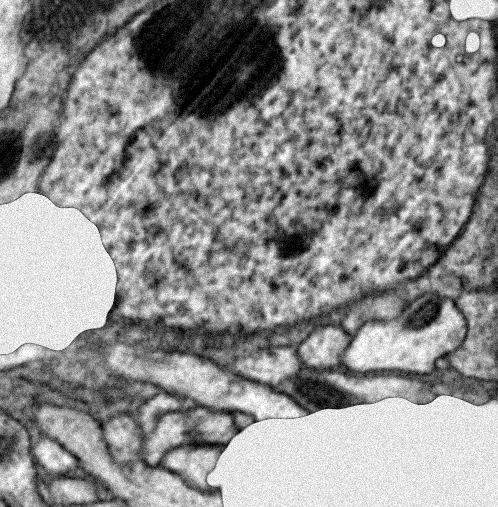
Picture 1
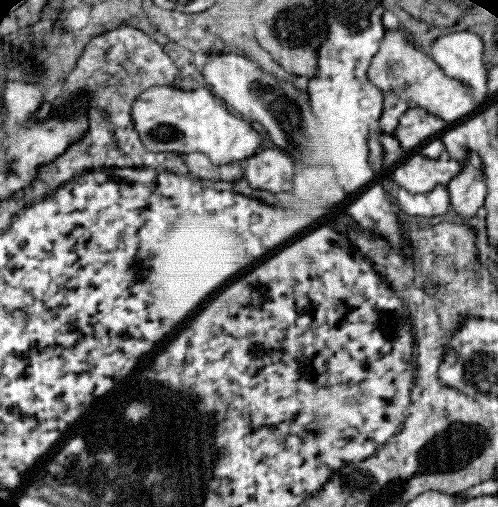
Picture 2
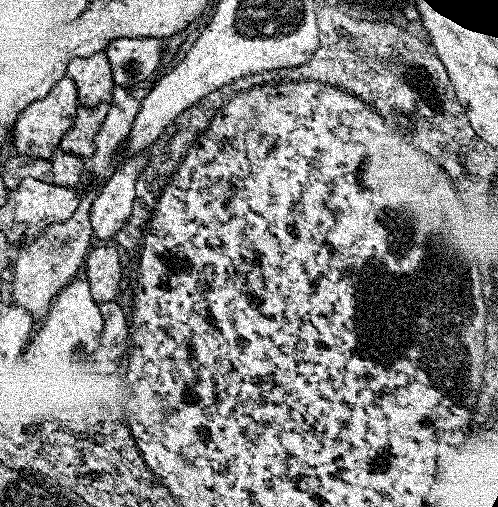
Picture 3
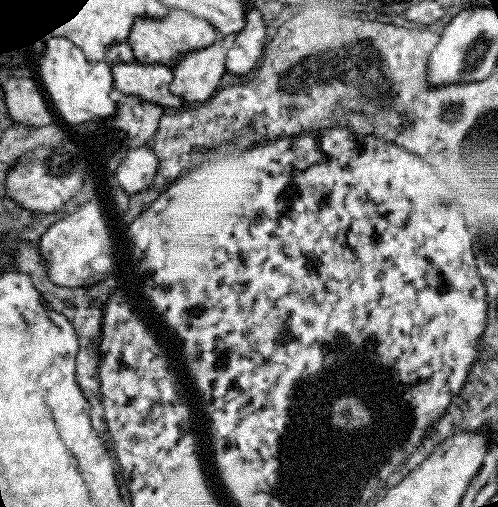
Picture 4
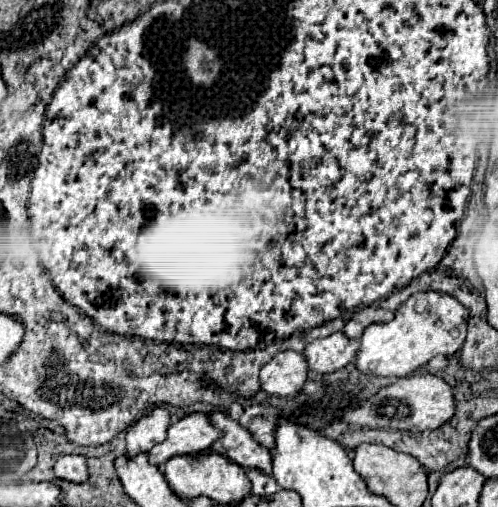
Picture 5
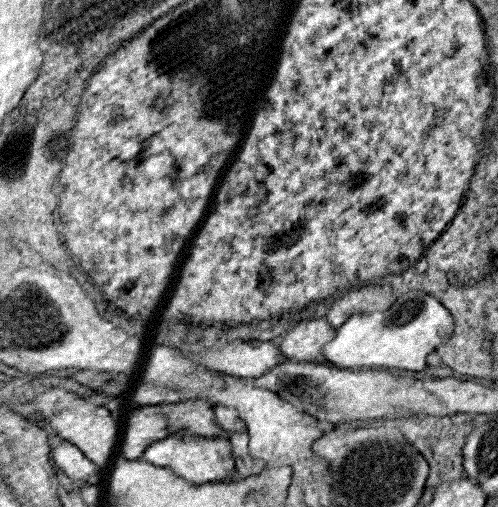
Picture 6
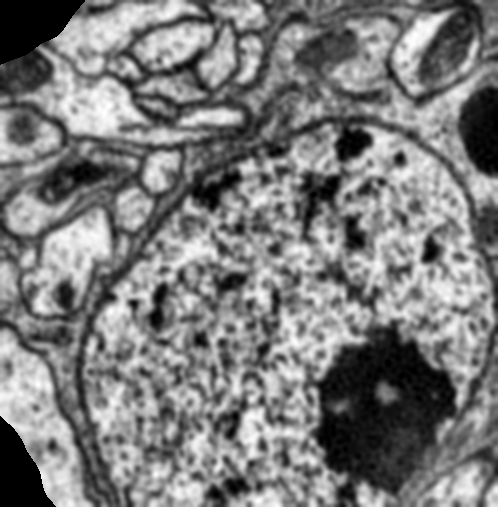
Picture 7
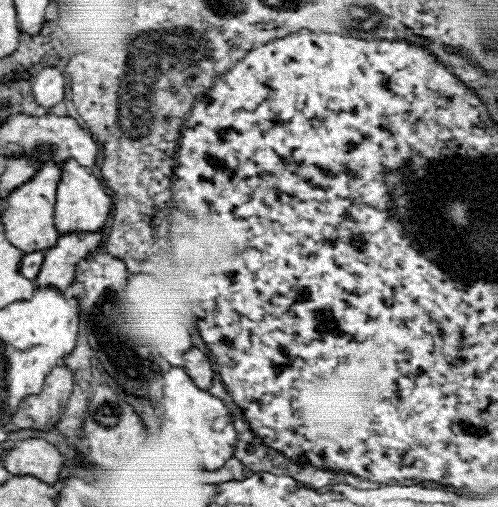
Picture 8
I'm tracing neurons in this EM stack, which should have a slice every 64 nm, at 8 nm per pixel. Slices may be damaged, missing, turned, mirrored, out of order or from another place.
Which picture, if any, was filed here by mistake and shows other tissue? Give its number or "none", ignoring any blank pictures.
none

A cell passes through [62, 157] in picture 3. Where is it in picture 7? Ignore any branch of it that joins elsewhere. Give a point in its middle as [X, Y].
[165, 109]

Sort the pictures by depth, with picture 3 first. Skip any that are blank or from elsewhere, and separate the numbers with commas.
3, 6, 1, 2, 7, 5, 4, 8

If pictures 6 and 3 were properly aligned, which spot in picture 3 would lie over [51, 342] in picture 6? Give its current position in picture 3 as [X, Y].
[240, 15]

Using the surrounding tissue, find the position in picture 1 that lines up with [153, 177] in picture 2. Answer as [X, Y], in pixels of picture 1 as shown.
[408, 272]

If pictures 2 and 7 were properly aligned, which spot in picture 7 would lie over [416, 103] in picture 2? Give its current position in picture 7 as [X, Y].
[129, 47]

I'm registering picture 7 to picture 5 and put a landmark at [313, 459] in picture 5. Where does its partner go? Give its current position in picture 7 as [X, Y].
[90, 109]

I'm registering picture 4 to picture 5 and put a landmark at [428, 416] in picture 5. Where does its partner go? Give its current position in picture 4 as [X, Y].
[34, 172]

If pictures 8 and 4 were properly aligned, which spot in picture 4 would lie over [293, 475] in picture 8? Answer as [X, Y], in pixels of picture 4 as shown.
[85, 353]

